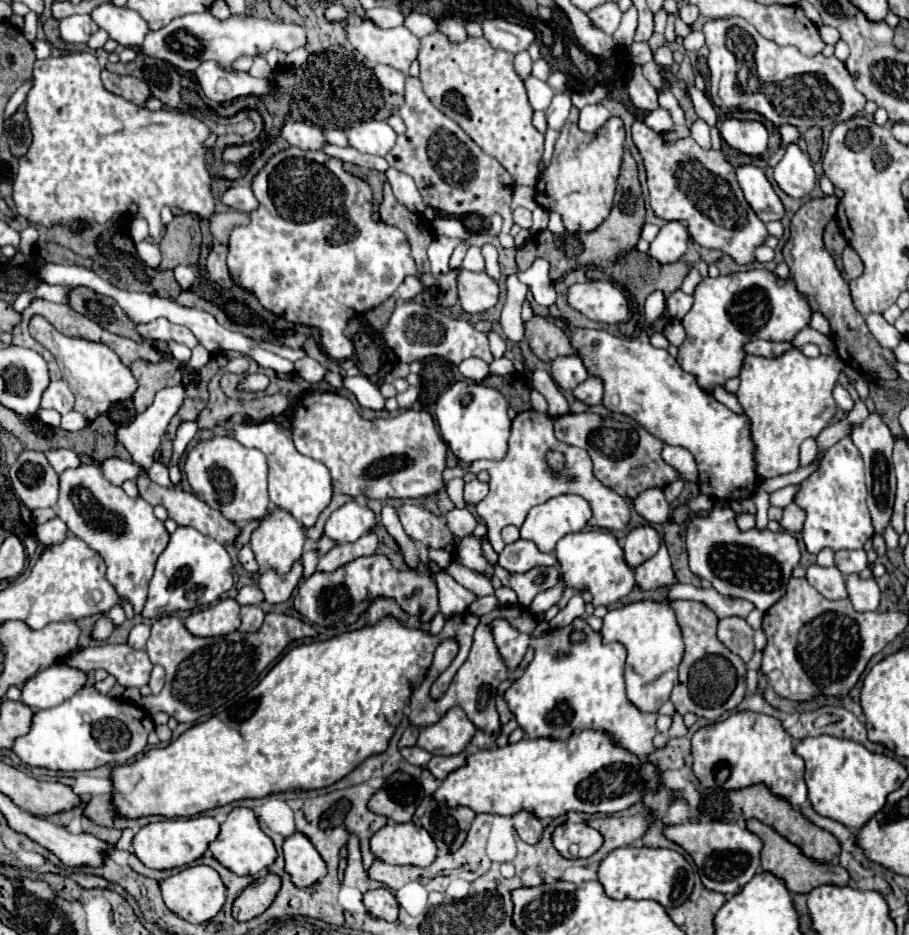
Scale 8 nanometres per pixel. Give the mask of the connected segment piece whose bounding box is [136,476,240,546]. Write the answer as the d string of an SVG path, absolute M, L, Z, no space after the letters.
M138 476L138 478L136 478L136 486L138 486L138 490L140 490L140 496L142 496L146 502L150 502L152 506L162 504L162 506L168 510L168 516L170 516L178 526L192 526L192 528L196 528L198 532L202 532L202 534L206 534L206 536L212 536L212 538L216 538L218 542L222 542L222 544L226 544L226 546L234 546L236 538L240 536L240 528L238 528L232 520L228 520L220 510L210 508L204 500L200 500L200 498L198 498L196 494L192 494L192 492L184 492L182 488L164 488L164 486L158 486L158 484L154 484L148 476Z

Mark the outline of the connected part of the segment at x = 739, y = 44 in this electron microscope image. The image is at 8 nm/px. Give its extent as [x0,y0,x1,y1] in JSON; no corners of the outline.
[704,18,866,130]

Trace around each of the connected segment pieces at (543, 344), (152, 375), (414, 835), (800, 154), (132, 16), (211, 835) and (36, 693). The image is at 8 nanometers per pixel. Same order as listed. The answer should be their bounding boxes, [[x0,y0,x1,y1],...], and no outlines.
[[526,316,574,362],[130,360,182,414],[370,822,438,866],[774,142,816,196],[92,2,148,48],[134,816,220,870],[20,662,88,710]]

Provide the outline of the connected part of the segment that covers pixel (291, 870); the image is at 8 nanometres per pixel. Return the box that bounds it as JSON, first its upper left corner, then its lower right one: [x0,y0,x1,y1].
[284,832,326,886]

